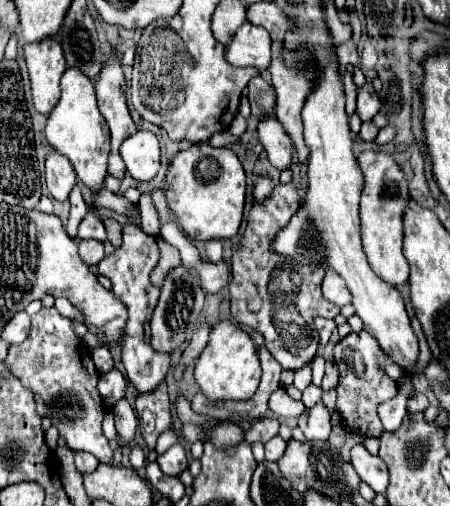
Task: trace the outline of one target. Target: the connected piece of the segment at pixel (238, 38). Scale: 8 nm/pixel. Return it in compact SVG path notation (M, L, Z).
M245 22L233 36L233 42L225 48L227 62L233 66L253 66L259 72L269 68L271 40L267 30Z

